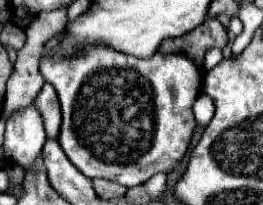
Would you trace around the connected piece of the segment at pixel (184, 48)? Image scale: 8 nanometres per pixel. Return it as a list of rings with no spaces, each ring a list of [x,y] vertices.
[[[207,18],[189,34],[165,40],[161,44],[161,54],[185,54],[203,70],[203,54],[211,46],[223,48],[227,44],[227,30],[217,18]]]

